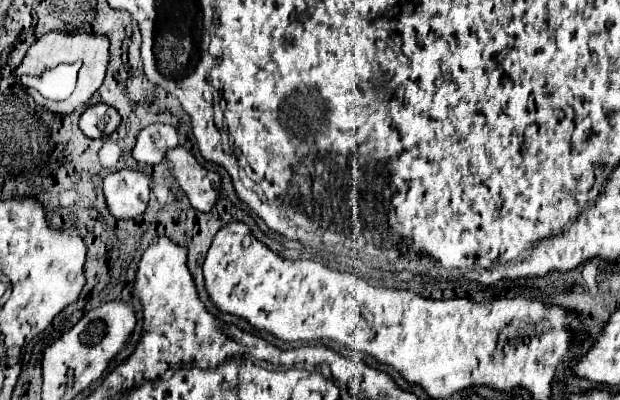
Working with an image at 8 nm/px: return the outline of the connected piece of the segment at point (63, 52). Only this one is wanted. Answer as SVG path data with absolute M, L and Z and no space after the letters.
M50 30L48 34L40 36L32 46L30 50L26 52L24 60L20 62L20 66L16 68L16 72L30 72L30 74L38 74L50 66L56 66L60 62L76 62L76 60L82 60L82 68L80 68L80 74L78 74L78 82L76 82L76 88L72 92L70 98L62 100L62 102L54 102L54 100L46 100L40 96L40 92L36 90L26 90L38 104L46 106L48 110L52 108L56 114L72 114L76 108L80 106L86 106L90 96L100 88L102 80L104 80L104 74L106 74L106 66L108 66L108 60L110 60L110 52L108 52L108 36L104 34L80 34L80 32L58 32L58 30Z

